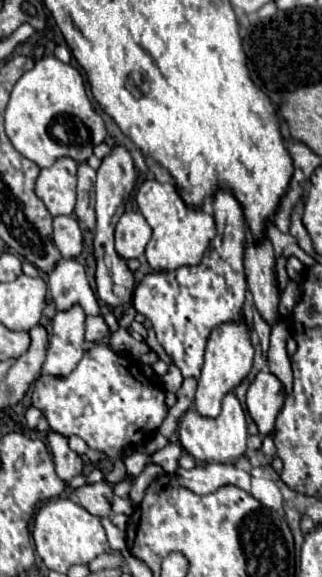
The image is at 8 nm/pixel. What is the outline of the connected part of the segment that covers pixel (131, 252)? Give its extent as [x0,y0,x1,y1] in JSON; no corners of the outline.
[116,212,152,260]

